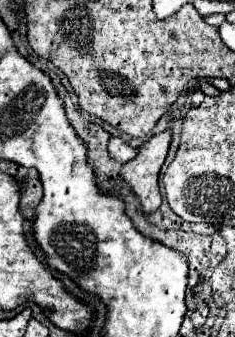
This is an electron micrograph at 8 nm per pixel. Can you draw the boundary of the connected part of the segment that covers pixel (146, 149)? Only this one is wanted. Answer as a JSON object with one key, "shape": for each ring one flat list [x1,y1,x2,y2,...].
{"shape":[[171,131,157,133,139,147,139,155,135,159,123,163,121,177,133,187,135,195,141,201,143,213,153,213,161,205,157,179,165,163,169,145,171,145]]}

